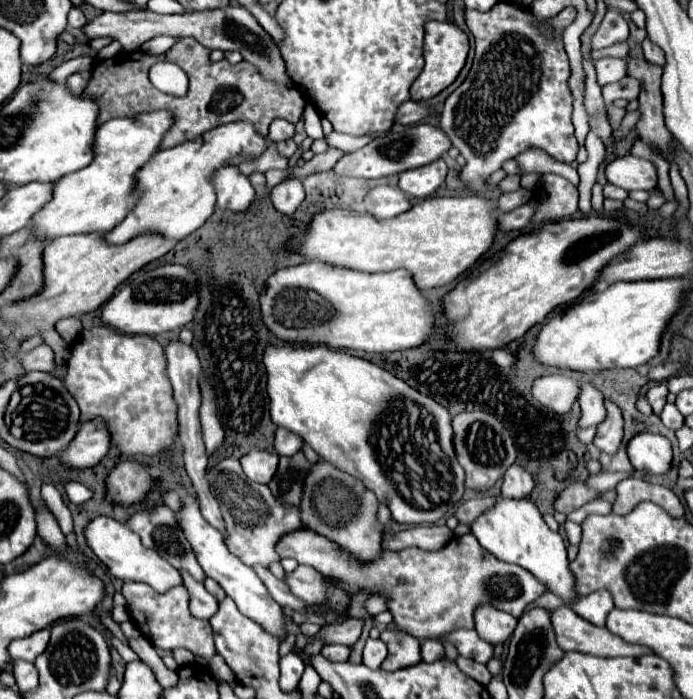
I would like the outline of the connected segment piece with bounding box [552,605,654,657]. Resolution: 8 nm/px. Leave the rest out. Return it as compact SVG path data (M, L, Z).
M566 605L552 611L552 621L554 621L558 645L564 651L580 651L580 653L590 653L596 657L654 653L650 647L624 641L622 637L610 633L606 627L590 625L590 621L584 621Z

